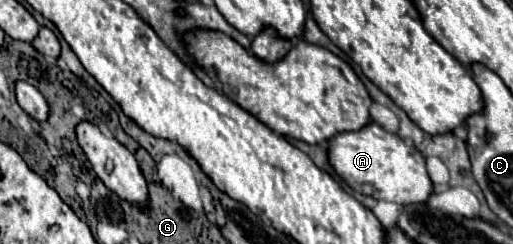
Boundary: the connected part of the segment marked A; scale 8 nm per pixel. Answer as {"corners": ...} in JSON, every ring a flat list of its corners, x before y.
{"corners":[[369,123,359,131,339,133,333,137,329,143,329,161,353,191,375,199,411,205,425,203,433,193,425,157,415,147,405,145,397,133,385,131,379,123]]}

